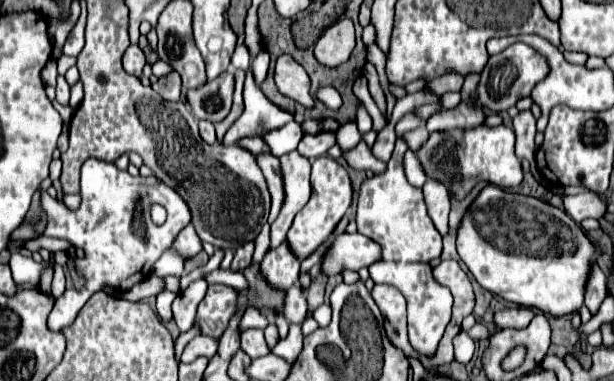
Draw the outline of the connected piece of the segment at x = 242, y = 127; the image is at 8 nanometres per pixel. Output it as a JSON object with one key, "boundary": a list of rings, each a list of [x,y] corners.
{"boundary":[[[247,69],[243,89],[244,109],[241,117],[229,127],[223,137],[225,145],[233,145],[243,137],[261,137],[265,133],[277,131],[287,125],[293,115],[273,105],[257,87],[253,79],[253,71]]]}

